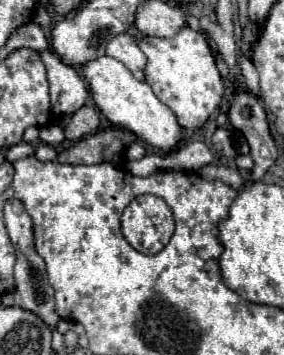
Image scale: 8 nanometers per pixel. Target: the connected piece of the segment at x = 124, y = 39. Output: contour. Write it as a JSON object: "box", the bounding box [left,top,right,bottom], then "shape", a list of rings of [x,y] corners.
{"box":[106,33,148,81],"shape":[[[124,33],[124,35],[114,37],[112,43],[108,43],[108,47],[106,47],[106,55],[122,61],[136,79],[144,81],[144,69],[146,69],[148,57],[140,51],[140,47],[136,45],[132,35]]]}

